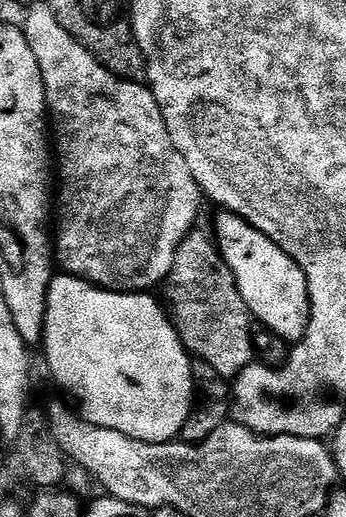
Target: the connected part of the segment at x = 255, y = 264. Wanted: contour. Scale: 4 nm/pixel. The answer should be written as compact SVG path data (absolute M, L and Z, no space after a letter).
M225 210L217 213L214 220L213 239L218 245L218 252L232 270L236 286L248 306L251 317L261 327L280 334L287 342L302 339L310 324L310 295L304 270L292 259L268 234L256 230L244 218L235 212Z

